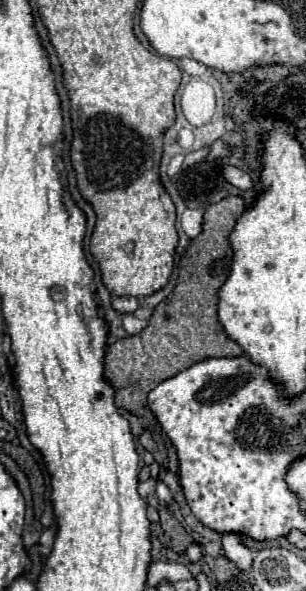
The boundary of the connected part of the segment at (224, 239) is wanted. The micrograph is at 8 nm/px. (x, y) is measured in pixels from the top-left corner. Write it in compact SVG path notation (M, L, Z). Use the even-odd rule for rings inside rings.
M228 196L218 204L212 204L204 212L202 234L198 234L186 248L178 266L178 282L172 294L154 308L148 326L126 340L116 340L106 348L104 356L104 378L114 388L114 404L122 410L132 412L134 416L142 416L146 410L148 392L160 382L176 376L178 372L194 366L206 358L234 358L242 356L242 348L232 342L218 318L216 318L216 302L218 288L230 274L232 250L228 244L228 234L232 232L236 218L242 214L244 202L240 196ZM124 342L126 342L126 360L124 360Z

